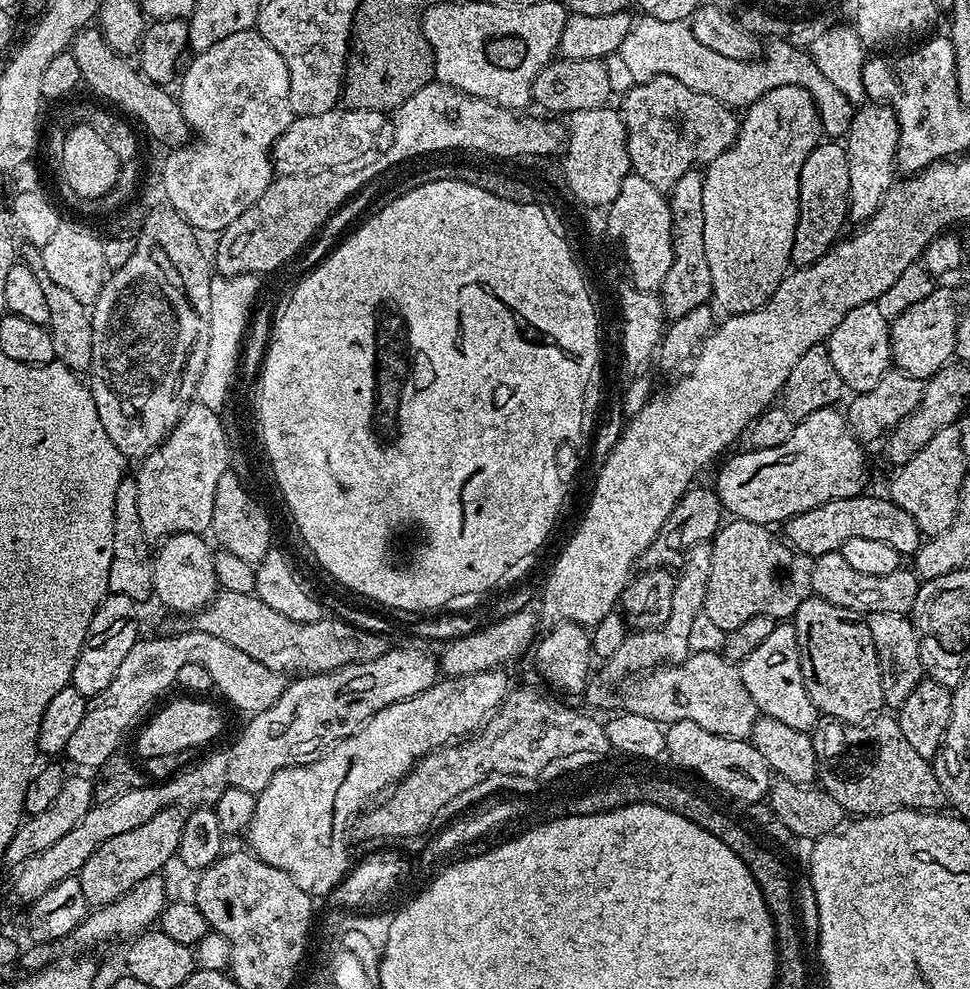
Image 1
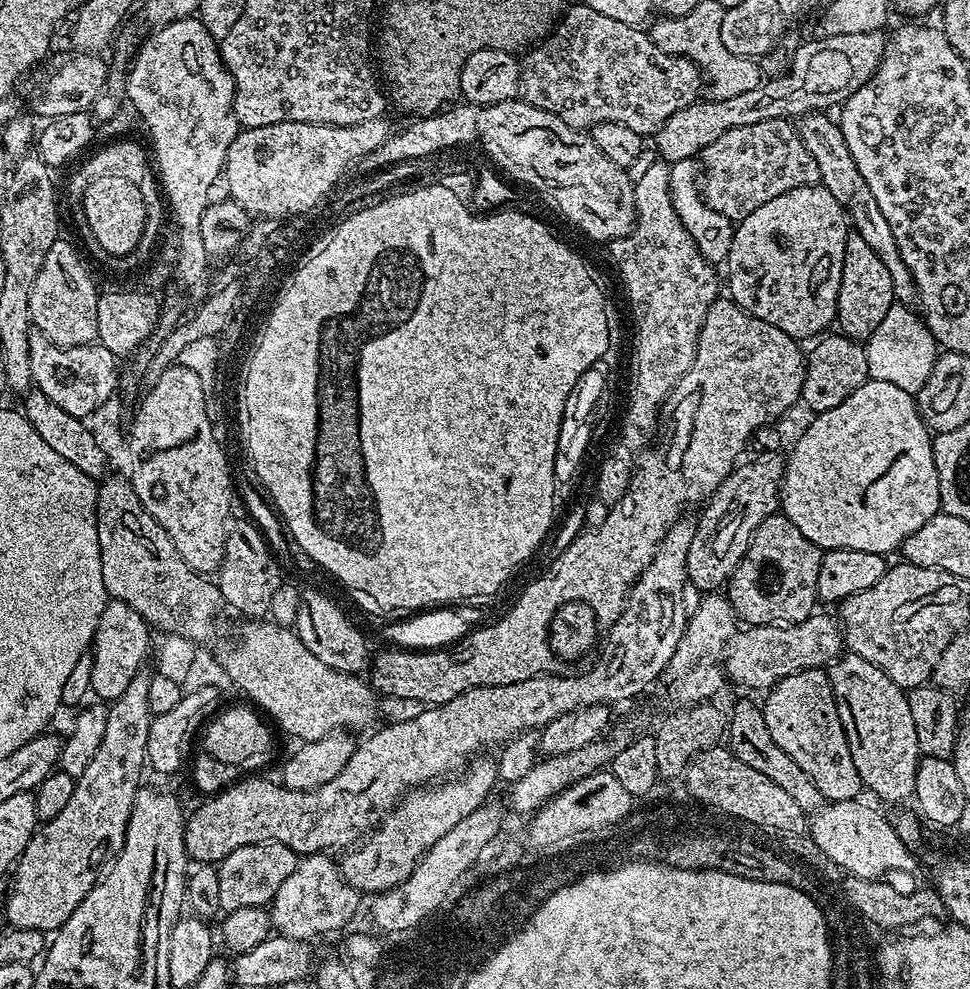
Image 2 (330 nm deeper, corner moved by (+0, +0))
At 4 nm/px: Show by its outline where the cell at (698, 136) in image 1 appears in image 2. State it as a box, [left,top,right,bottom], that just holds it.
[698,119,820,222]

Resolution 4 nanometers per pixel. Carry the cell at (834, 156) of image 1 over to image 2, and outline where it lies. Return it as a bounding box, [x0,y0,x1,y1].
[726,184,850,338]

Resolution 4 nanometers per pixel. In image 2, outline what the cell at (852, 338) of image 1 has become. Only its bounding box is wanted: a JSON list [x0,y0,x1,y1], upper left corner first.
[835,234,894,341]

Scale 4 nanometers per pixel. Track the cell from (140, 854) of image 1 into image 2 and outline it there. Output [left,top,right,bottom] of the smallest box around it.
[2,670,153,934]

